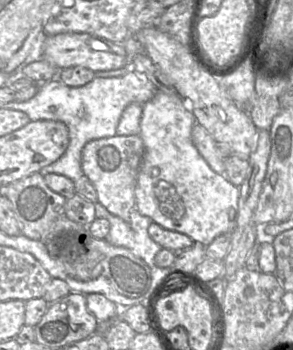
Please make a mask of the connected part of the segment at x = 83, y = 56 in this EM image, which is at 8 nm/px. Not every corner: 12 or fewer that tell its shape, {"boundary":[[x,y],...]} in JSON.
{"boundary":[[89,33],[47,36],[44,60],[94,72],[128,64],[123,42]]}

